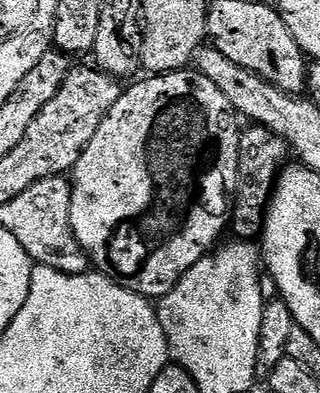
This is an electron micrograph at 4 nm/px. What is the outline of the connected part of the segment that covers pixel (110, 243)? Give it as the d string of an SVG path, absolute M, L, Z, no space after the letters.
M185 69L175 71L169 75L152 75L144 77L141 83L133 82L132 88L125 90L120 96L120 100L106 113L102 125L98 125L98 133L94 133L94 138L90 145L78 157L75 167L70 172L70 182L72 185L72 200L70 201L70 225L74 237L79 241L80 248L88 256L91 266L99 274L112 279L120 287L130 289L134 293L144 296L149 301L159 300L186 274L192 266L197 263L203 255L209 254L217 246L219 237L230 223L230 204L236 194L236 178L238 177L238 153L242 136L236 128L238 116L232 110L230 101L226 101L226 96L214 81L210 81L201 73L199 69Z

